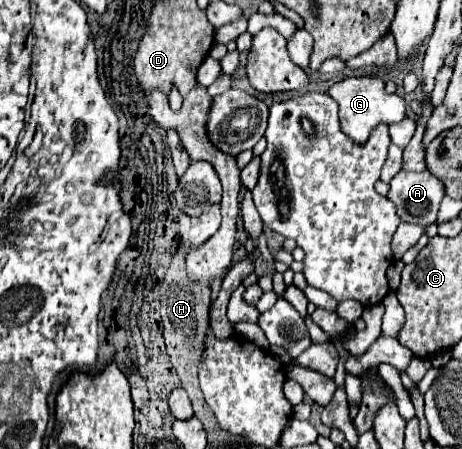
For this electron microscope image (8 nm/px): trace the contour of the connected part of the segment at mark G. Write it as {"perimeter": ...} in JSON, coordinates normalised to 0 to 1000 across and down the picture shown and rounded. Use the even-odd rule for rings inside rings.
{"perimeter":[[[755,171],[755,176],[742,176],[725,189],[716,189],[716,198],[708,207],[734,234],[738,287],[773,318],[790,318],[803,287],[812,287],[812,278],[820,278],[820,274],[846,278],[846,274],[872,269],[881,261],[872,220],[864,212],[842,212],[833,203],[833,185],[820,171]]]}

